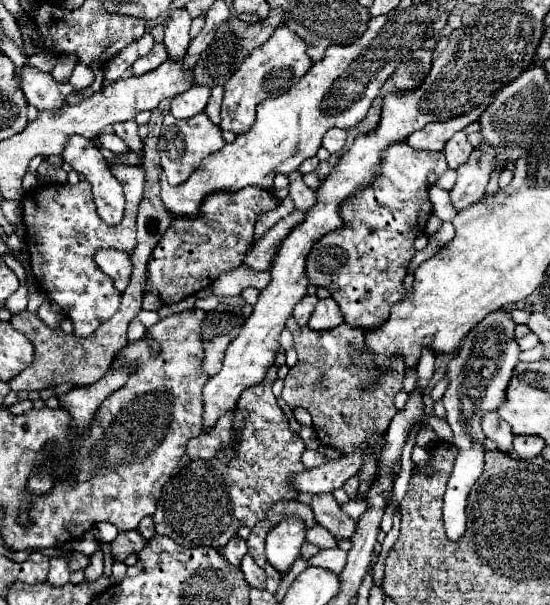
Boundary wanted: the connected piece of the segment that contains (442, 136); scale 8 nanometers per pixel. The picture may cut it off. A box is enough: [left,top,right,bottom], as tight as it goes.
[406,97,492,151]

